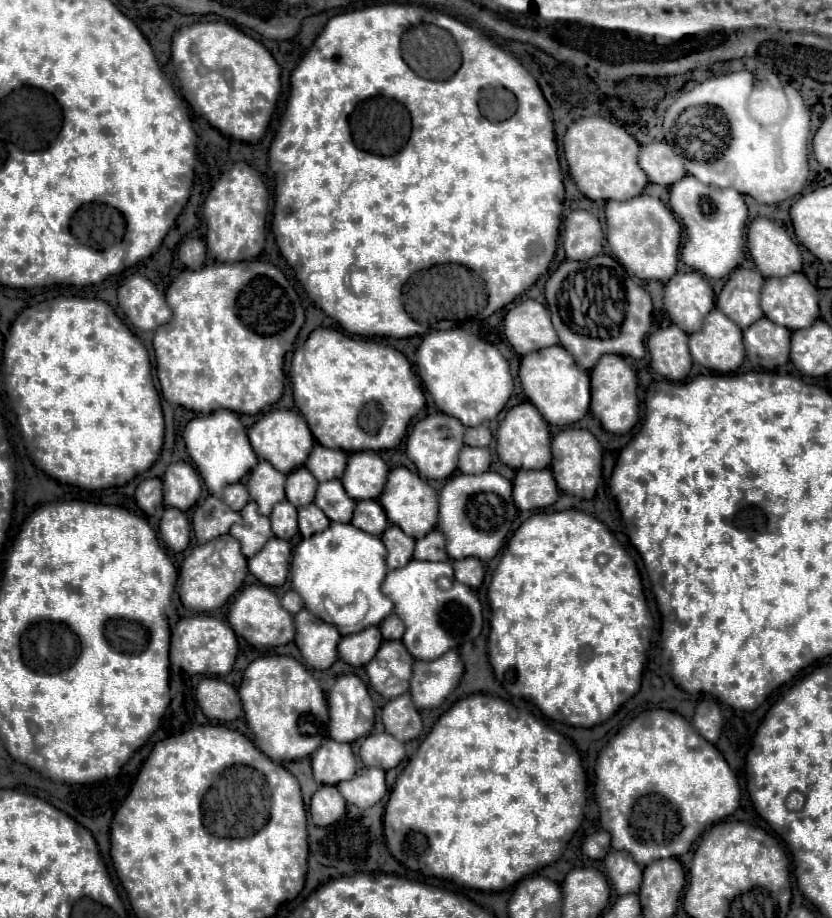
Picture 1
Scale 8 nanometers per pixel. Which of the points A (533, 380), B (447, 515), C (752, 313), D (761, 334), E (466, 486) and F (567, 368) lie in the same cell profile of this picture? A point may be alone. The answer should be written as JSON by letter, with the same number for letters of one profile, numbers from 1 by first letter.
{"A":1,"B":2,"C":3,"D":4,"E":2,"F":1}

